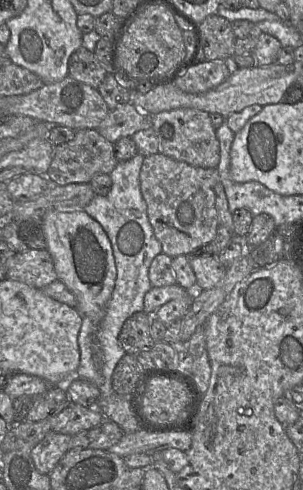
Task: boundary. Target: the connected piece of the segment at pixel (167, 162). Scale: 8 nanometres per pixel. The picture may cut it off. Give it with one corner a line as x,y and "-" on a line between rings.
161,153
146,156
140,171
140,189
147,205
147,215
162,252
170,257
186,255
210,243
216,236
219,217
215,205
214,187
219,180
217,168
191,166

